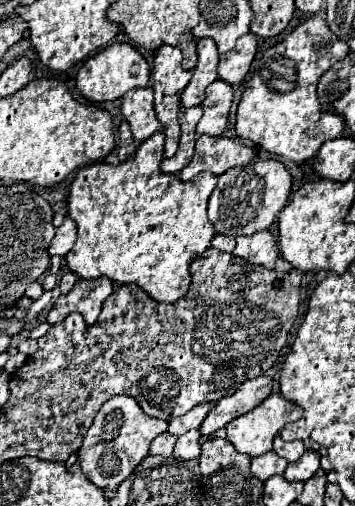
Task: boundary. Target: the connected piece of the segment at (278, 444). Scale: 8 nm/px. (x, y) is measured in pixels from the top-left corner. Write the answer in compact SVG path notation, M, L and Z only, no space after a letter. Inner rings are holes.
M276 435L274 439L274 453L284 457L288 463L294 463L296 459L300 459L300 455L304 453L304 443L298 439L298 441L282 441L280 435Z

